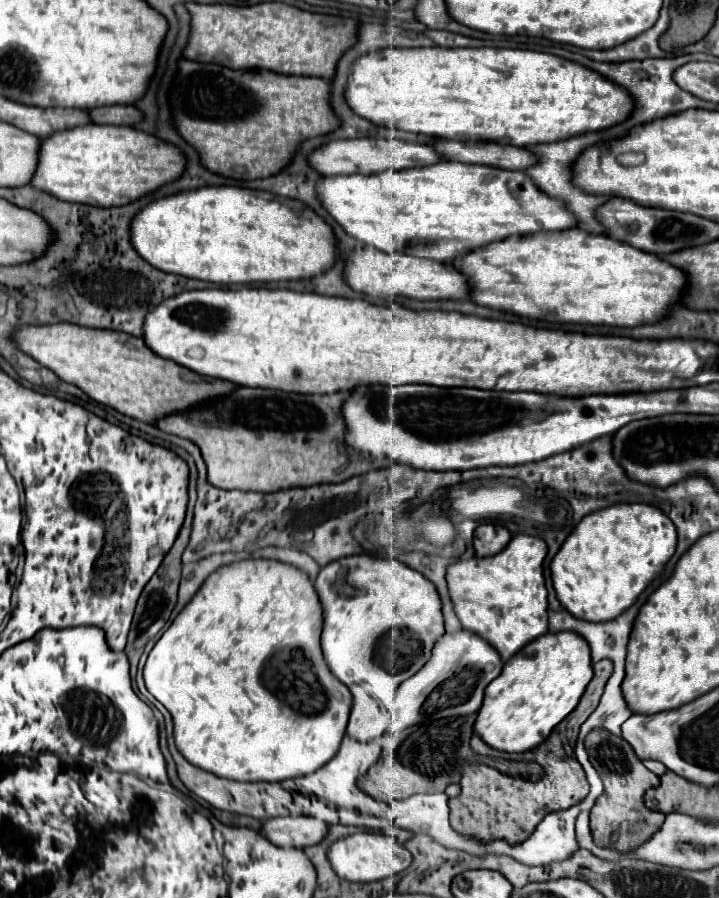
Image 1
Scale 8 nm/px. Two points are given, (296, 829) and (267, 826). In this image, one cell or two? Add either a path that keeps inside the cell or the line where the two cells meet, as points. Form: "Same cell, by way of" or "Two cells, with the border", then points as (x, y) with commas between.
Same cell, by way of (296, 828)

